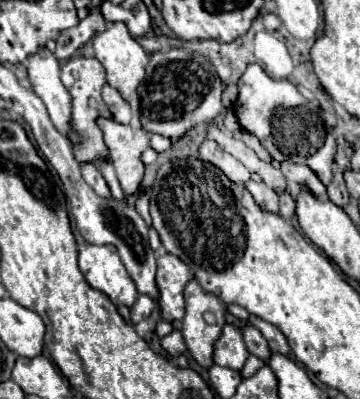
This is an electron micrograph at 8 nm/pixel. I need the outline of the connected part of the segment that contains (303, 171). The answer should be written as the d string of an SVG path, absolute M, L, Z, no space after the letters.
M282 161L280 169L282 169L286 181L296 183L296 185L304 185L314 195L318 195L318 197L326 197L326 185L316 177L316 173L308 165L300 165L300 163L292 163L292 161Z

